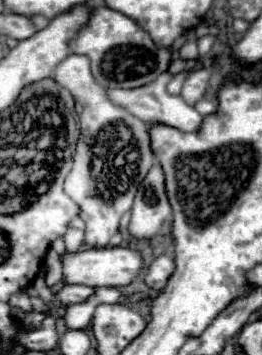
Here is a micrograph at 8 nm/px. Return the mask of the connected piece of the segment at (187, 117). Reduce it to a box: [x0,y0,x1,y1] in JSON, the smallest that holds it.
[107,73,201,131]

